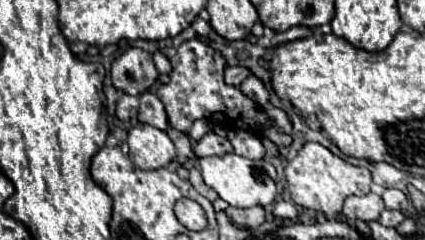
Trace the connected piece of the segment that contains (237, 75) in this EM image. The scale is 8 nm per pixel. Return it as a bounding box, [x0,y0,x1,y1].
[225,66,251,86]

